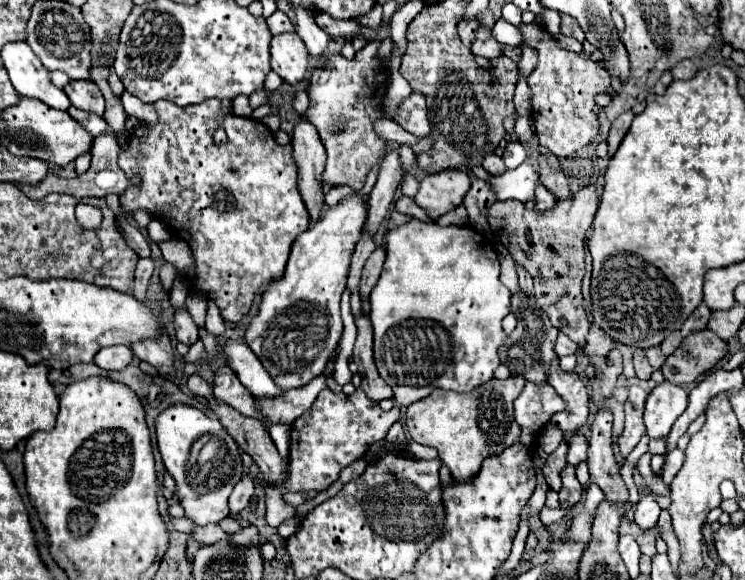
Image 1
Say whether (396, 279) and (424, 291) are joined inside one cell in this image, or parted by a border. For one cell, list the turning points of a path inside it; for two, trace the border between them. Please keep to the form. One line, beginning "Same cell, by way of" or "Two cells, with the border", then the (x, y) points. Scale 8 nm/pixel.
Same cell, by way of (411, 284)

